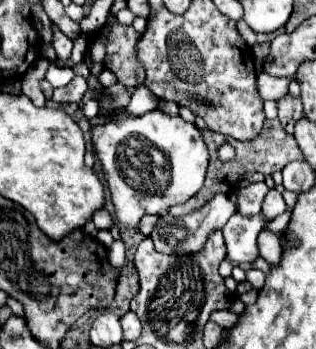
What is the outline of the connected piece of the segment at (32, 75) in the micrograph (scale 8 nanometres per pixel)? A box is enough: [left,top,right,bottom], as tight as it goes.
[21,58,49,106]

